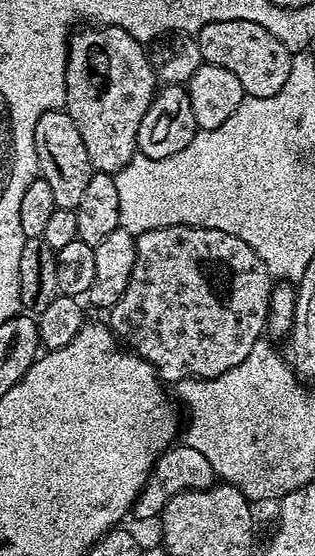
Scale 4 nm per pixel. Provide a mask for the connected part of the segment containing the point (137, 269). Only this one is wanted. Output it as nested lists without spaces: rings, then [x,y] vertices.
[[[167,226],[166,228],[154,228],[135,235],[136,255],[134,256],[134,272],[130,272],[130,284],[126,284],[126,292],[122,292],[122,300],[114,304],[107,315],[106,322],[113,334],[120,339],[127,349],[135,352],[138,357],[145,358],[160,376],[165,384],[179,384],[185,380],[203,380],[217,378],[222,372],[230,372],[246,356],[250,356],[257,349],[256,341],[260,333],[265,333],[268,324],[268,305],[274,279],[266,268],[264,261],[246,244],[246,240],[238,240],[238,236],[230,236],[230,232],[218,232],[214,228],[202,228],[201,226]]]

